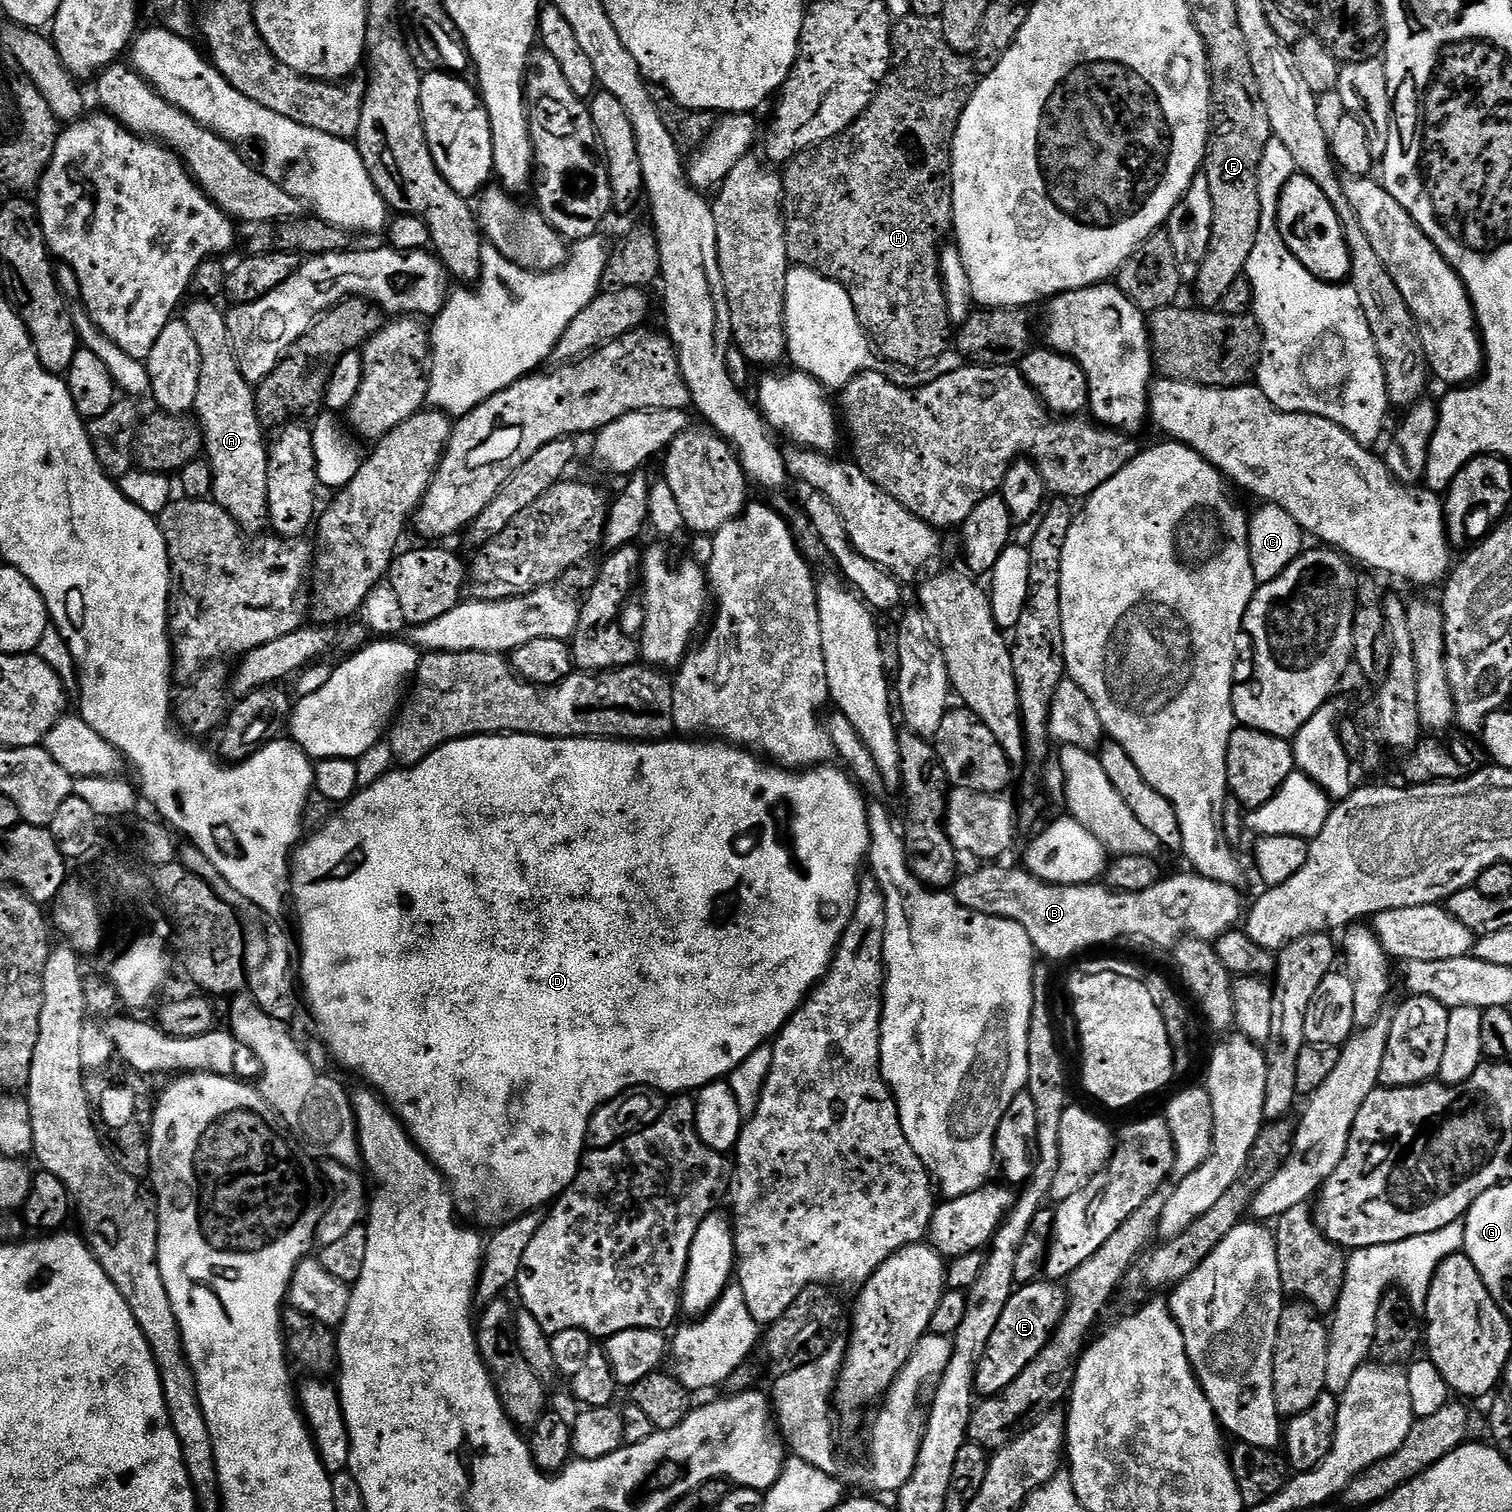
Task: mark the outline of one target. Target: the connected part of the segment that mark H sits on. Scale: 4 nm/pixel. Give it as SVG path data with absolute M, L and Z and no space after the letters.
M909 14L899 17L895 21L892 30L892 63L888 69L888 77L884 79L884 83L880 85L880 89L877 90L876 95L872 97L870 106L867 110L857 118L853 124L848 127L844 132L839 132L834 138L824 140L821 144L817 144L803 152L791 161L787 165L786 171L783 173L782 179L784 182L784 237L786 238L786 250L788 251L789 261L793 265L802 268L814 268L817 272L822 273L828 280L838 282L846 291L850 294L850 302L854 302L854 310L858 314L860 319L860 325L864 327L865 332L868 333L871 343L874 345L875 351L880 352L889 360L892 364L901 364L904 368L916 368L919 364L924 364L927 360L936 360L943 354L947 348L950 348L950 337L954 332L954 325L951 318L948 316L948 303L946 302L946 294L944 293L944 279L940 277L940 254L942 251L942 245L945 243L944 235L953 231L952 226L952 139L956 133L956 127L958 122L962 118L962 114L966 110L966 106L970 102L970 98L976 93L976 85L978 83L978 73L976 71L976 65L967 56L959 56L954 50L950 50L950 46L946 42L944 37L944 31L940 25L939 19L931 16L918 16L915 14Z

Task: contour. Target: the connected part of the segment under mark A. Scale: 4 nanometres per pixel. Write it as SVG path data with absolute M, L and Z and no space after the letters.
M189 299L183 305L182 319L194 334L195 345L198 346L201 355L194 416L200 429L204 431L203 455L212 471L213 484L210 496L232 515L241 532L260 532L263 528L267 529L270 524L268 444L266 436L264 440L265 429L256 409L256 393L238 366L225 309L220 309L215 299L195 299Z

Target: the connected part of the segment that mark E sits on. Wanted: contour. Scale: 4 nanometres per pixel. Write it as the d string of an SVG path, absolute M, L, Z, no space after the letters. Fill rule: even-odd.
M1041 1278L1032 1284L1017 1287L1010 1302L1006 1302L1006 1310L1002 1310L1002 1318L998 1318L994 1334L990 1334L982 1362L978 1362L976 1391L981 1397L993 1396L1006 1390L1006 1386L1010 1386L1010 1382L1014 1382L1014 1378L1018 1378L1018 1374L1022 1374L1022 1370L1026 1370L1026 1366L1030 1366L1030 1362L1042 1354L1062 1322L1067 1305L1068 1294L1063 1283Z

